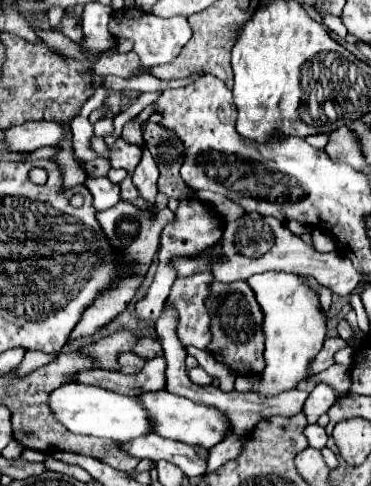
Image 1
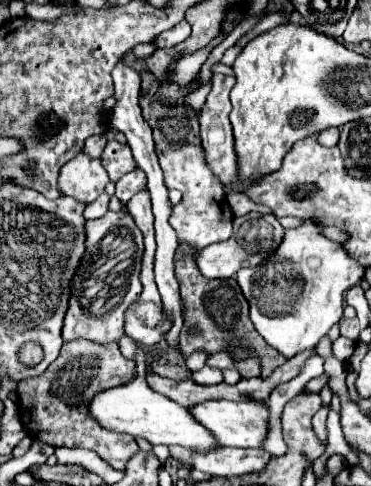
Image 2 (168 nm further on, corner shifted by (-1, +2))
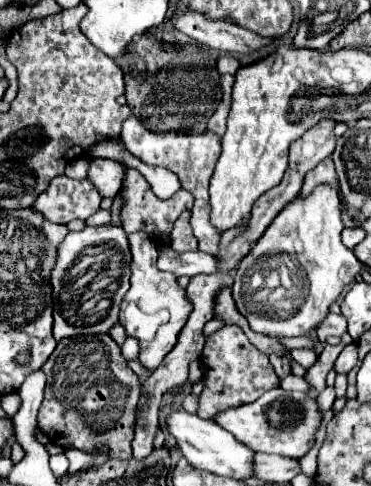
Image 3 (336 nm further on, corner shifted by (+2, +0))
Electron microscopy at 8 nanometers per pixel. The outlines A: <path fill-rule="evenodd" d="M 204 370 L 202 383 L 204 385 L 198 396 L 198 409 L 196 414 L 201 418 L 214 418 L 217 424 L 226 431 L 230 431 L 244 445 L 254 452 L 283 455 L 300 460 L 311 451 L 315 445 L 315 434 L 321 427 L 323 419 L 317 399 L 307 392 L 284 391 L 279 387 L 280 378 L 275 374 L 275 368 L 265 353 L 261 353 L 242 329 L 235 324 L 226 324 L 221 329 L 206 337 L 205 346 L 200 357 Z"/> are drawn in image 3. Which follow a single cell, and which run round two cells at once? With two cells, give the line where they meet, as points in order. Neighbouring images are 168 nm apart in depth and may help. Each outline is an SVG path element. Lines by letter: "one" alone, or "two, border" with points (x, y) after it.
A: two, border (278, 387), (267, 390), (252, 402), (227, 408), (213, 417)

